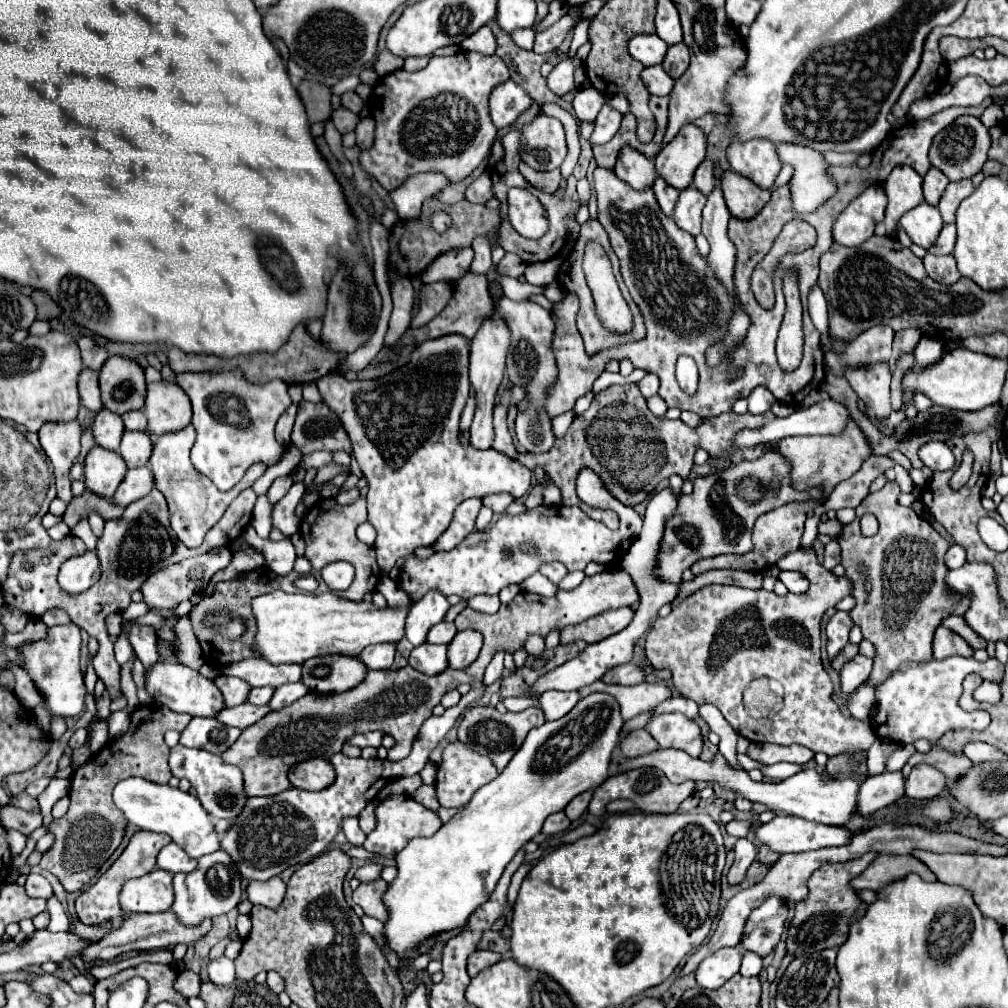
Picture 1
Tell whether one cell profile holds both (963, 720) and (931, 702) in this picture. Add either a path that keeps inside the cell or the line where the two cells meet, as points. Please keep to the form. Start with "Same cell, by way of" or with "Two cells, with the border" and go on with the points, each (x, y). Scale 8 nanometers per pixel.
Same cell, by way of (949, 704)

